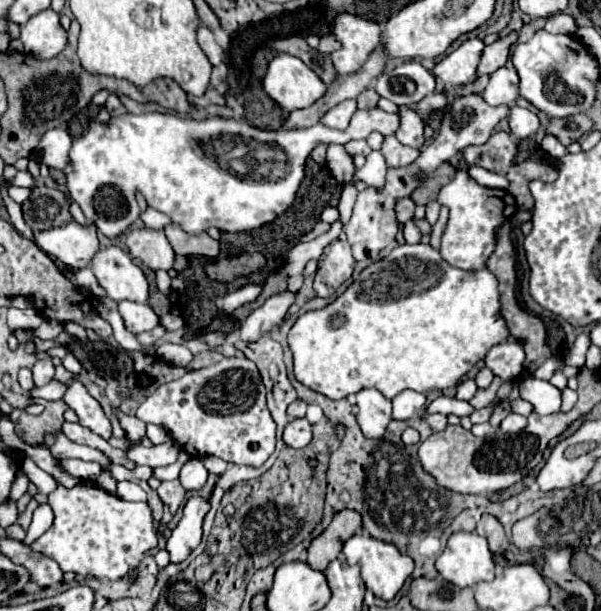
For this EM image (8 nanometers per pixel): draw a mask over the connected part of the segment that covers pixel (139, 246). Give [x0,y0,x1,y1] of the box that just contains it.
[126,230,174,272]

